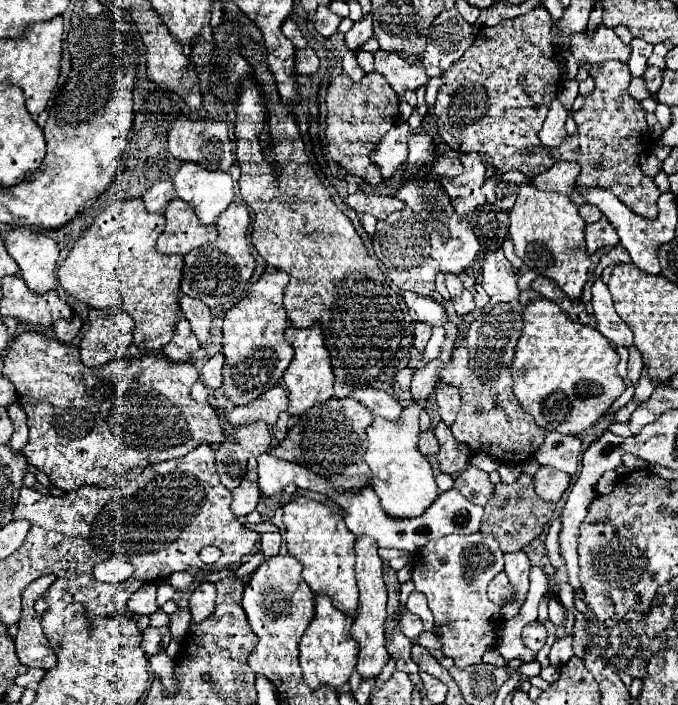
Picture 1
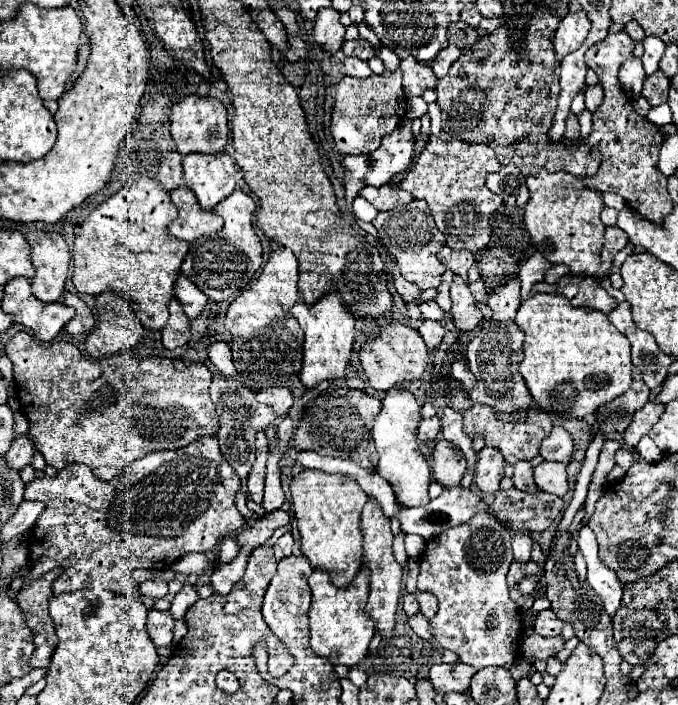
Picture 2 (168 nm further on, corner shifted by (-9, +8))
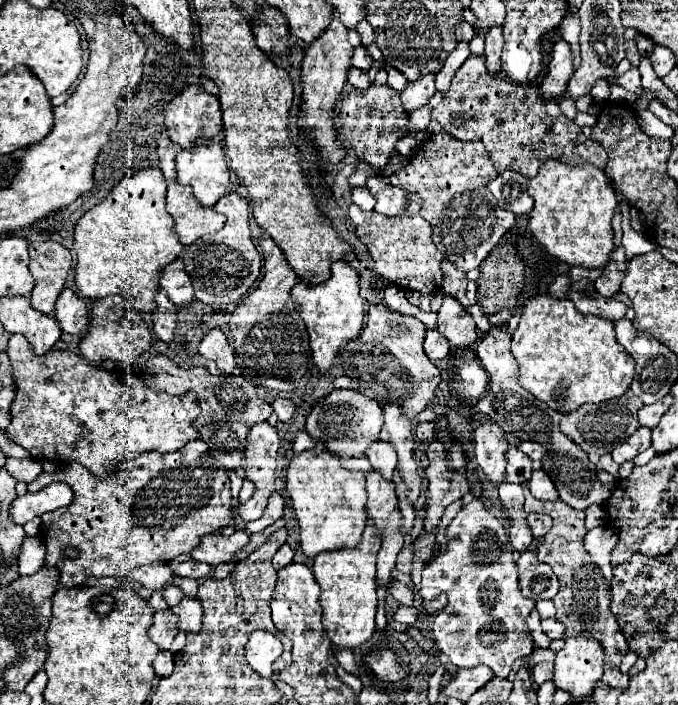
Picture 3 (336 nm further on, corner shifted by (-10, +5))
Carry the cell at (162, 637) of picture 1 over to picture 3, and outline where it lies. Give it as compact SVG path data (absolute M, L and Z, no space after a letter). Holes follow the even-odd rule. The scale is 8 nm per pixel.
M166 609L166 611L156 611L154 615L154 623L150 627L150 639L162 649L168 651L176 633L178 633L178 617Z

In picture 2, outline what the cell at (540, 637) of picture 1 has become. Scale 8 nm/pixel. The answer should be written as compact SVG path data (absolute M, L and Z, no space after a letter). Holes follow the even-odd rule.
M543 610L537 614L535 622L533 622L533 630L539 634L539 636L545 636L545 638L551 638L551 636L559 636L561 634L561 628L563 628L563 622L555 616L553 610Z

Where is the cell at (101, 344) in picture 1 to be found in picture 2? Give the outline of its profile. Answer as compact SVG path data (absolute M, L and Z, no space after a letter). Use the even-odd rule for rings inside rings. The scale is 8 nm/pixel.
M105 292L105 294L97 296L95 318L97 318L97 326L91 330L91 334L85 342L85 350L93 358L124 354L129 350L134 350L137 344L143 340L145 330L143 330L139 318L137 318L137 312L133 310L129 300L125 300L123 296L119 296L115 292Z

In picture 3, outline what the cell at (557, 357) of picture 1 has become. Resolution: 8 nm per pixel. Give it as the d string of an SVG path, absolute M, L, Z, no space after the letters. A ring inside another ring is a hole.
M534 295L524 305L518 329L512 337L512 355L520 363L520 385L560 413L574 411L584 403L600 403L624 395L634 375L632 357L616 343L612 321L584 315L570 299L558 299L552 295Z

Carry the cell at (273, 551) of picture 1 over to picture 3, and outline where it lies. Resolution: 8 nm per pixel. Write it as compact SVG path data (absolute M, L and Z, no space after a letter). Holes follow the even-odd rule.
M284 543L284 545L276 551L276 555L274 555L274 559L272 559L274 569L282 569L282 567L286 567L288 563L292 563L292 557L294 557L294 551L290 549L290 545Z

